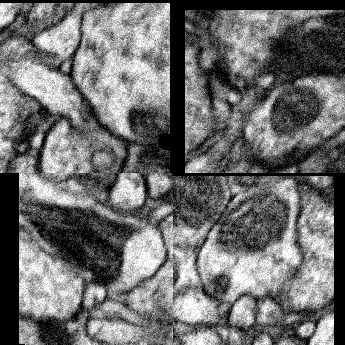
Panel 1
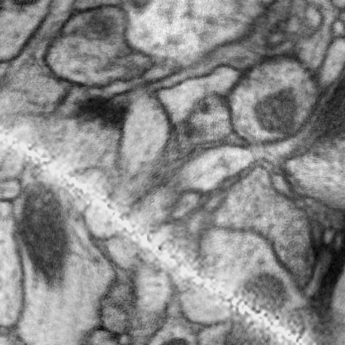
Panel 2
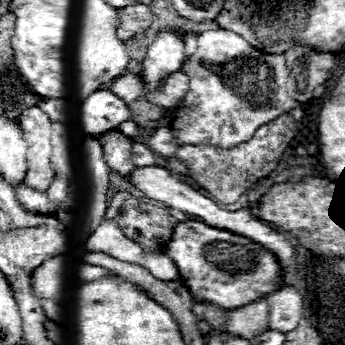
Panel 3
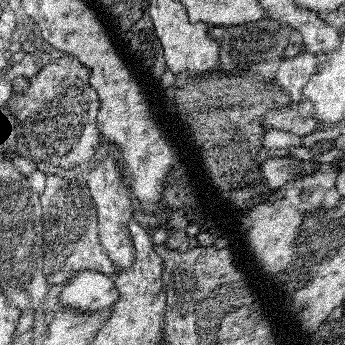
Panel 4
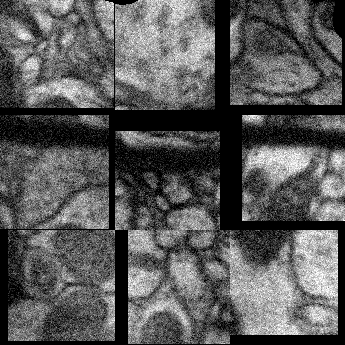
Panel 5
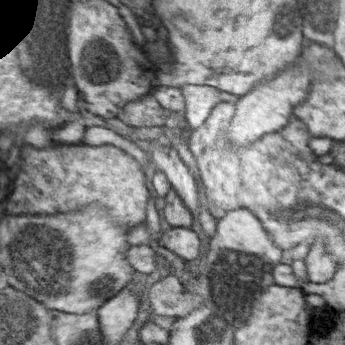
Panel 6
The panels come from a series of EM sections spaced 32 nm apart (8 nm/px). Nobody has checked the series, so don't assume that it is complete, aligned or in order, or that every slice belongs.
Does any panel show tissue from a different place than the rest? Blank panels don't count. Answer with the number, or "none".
4

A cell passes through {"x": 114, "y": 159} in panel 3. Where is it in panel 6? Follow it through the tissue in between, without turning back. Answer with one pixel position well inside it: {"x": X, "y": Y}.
{"x": 174, "y": 213}

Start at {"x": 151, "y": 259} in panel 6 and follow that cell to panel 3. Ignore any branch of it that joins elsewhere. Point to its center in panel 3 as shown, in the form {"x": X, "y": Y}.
{"x": 168, "y": 95}

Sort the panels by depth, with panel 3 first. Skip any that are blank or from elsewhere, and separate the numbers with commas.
3, 2, 5, 1, 6

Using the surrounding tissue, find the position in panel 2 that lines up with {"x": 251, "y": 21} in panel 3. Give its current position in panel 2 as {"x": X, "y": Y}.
{"x": 225, "y": 341}

